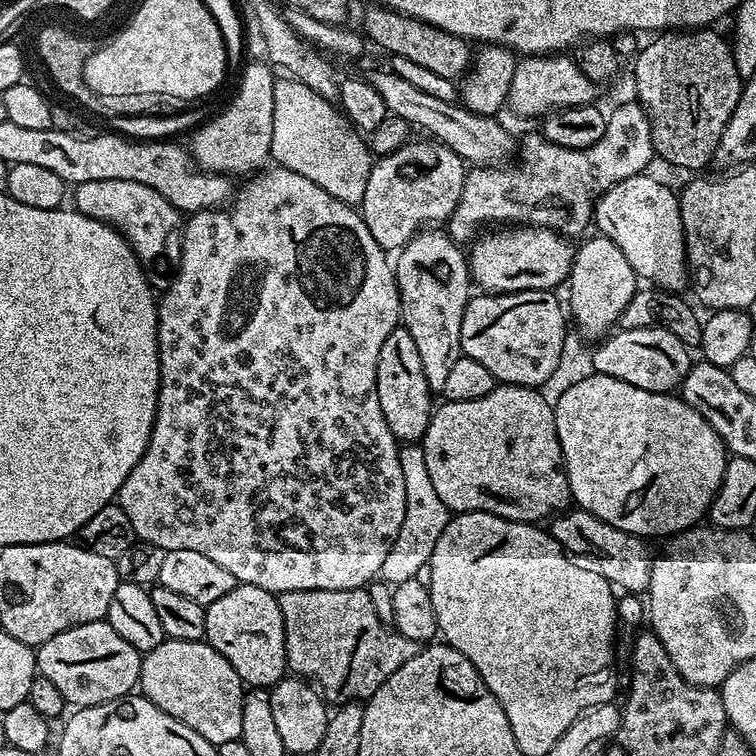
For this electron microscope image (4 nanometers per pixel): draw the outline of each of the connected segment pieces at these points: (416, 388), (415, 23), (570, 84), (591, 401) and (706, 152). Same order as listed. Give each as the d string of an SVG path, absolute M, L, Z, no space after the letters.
M397 326L388 335L386 342L382 342L382 351L378 354L376 389L378 406L382 406L382 418L386 418L386 426L390 426L397 441L423 441L434 411L434 393L428 387L426 374L422 374L422 358L418 355L418 346L414 338L410 338L410 330L402 326Z
M383 6L365 10L362 32L371 43L373 40L382 51L388 52L389 57L410 58L410 62L423 66L425 70L431 70L433 74L439 74L447 80L459 81L467 73L474 55L469 41L460 36L443 32L434 26L424 24L421 20L415 20L412 16L404 16L392 8Z
M525 56L514 70L514 82L510 82L508 104L520 116L543 118L553 110L583 108L591 105L598 92L597 85L582 74L579 63L555 64L555 59L543 56Z
M601 372L587 375L582 377L581 380L574 381L560 397L555 397L554 400L558 442L562 446L564 473L568 476L568 481L570 482L573 501L583 511L602 518L602 522L606 522L618 530L626 530L630 534L641 538L649 538L648 536L671 538L677 532L687 532L689 528L699 525L705 519L712 500L716 496L730 457L730 453L724 447L720 435L710 426L710 422L706 422L706 418L702 418L702 414L698 414L698 410L690 407L688 403L680 399L679 395L642 390L638 386L630 386L630 382L622 382L618 378L610 378Z
M711 27L698 28L695 30L665 30L659 34L653 35L648 45L646 43L639 49L634 57L634 65L632 68L632 76L636 79L636 96L635 99L644 105L644 111L648 114L648 121L652 127L652 151L657 157L660 156L668 164L677 164L680 168L700 168L696 170L704 170L708 163L713 163L716 155L716 147L720 145L722 134L726 130L726 126L730 122L730 118L734 114L734 110L738 106L738 98L742 87L742 79L735 65L735 58L732 56L733 45L723 40L718 33L712 32Z

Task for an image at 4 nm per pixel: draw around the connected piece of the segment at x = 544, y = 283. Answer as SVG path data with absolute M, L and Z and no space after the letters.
M508 226L503 230L492 230L489 236L481 235L479 239L471 245L467 253L468 270L471 279L477 289L488 294L499 294L501 292L521 292L522 290L556 290L567 281L572 273L572 257L574 248L569 237L562 236L555 232L553 228L533 228L531 226Z

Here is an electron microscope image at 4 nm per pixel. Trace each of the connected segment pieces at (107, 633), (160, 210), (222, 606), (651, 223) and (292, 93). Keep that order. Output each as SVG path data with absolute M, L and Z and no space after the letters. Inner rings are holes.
M107 619L62 630L62 634L54 634L54 638L39 645L35 653L37 673L50 678L62 698L76 708L89 708L127 696L137 687L140 678L141 653L118 630L110 627Z
M99 180L77 184L74 192L76 192L75 211L81 212L83 216L101 220L119 232L136 252L145 273L153 277L154 275L167 277L173 271L174 252L168 247L171 246L172 240L174 244L181 239L182 214L169 200L162 198L158 190L142 186L142 182Z
M237 583L230 594L218 598L218 602L207 605L206 643L215 652L222 654L245 685L254 688L271 689L279 680L285 679L288 672L286 658L286 634L279 599L273 593L258 586Z
M649 174L631 176L618 182L610 190L601 192L594 205L594 228L597 233L610 238L626 254L626 262L636 271L641 281L666 292L683 293L690 284L688 271L688 251L684 249L684 227L680 213L680 198L671 192L660 180L655 180Z
M277 79L274 86L274 138L272 139L271 155L271 159L277 165L310 178L310 182L314 182L314 186L322 186L322 190L326 190L326 194L338 198L343 204L356 206L359 205L364 192L362 168L360 172L360 144L362 148L361 133L348 123L333 101L322 98L322 94L310 90L310 86L306 86L301 80Z

